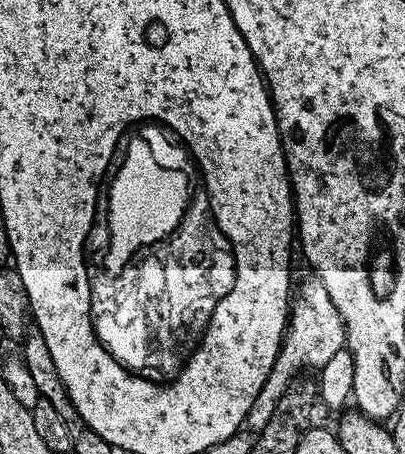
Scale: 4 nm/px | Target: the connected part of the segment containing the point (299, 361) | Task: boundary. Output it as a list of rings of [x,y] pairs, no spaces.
[[[309,278],[298,292],[296,289],[292,297],[281,348],[273,359],[273,365],[259,394],[255,394],[255,402],[251,402],[251,410],[245,415],[245,424],[253,430],[267,426],[279,398],[283,398],[283,394],[293,385],[294,379],[304,373],[301,371],[304,368],[321,368],[324,364],[332,365],[335,358],[342,355],[345,347],[345,323],[331,302],[331,294],[327,294],[320,280]]]

